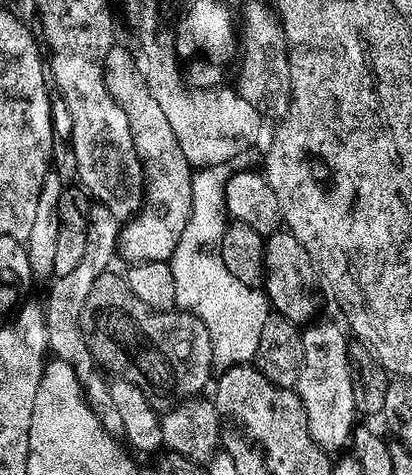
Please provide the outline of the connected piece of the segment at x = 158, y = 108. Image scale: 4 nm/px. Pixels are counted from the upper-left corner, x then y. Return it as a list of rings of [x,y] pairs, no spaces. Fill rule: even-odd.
[[[113,44],[104,58],[104,79],[106,88],[112,99],[126,112],[126,120],[130,124],[130,136],[134,140],[136,155],[140,157],[140,165],[144,168],[144,199],[142,205],[131,217],[119,227],[118,254],[128,264],[137,262],[168,262],[174,248],[178,248],[178,240],[182,240],[182,232],[186,228],[186,220],[192,211],[192,176],[193,167],[188,165],[186,156],[182,156],[182,148],[178,148],[178,140],[171,130],[166,116],[162,113],[162,104],[150,92],[147,80],[140,70],[141,63],[137,55],[120,44]]]

